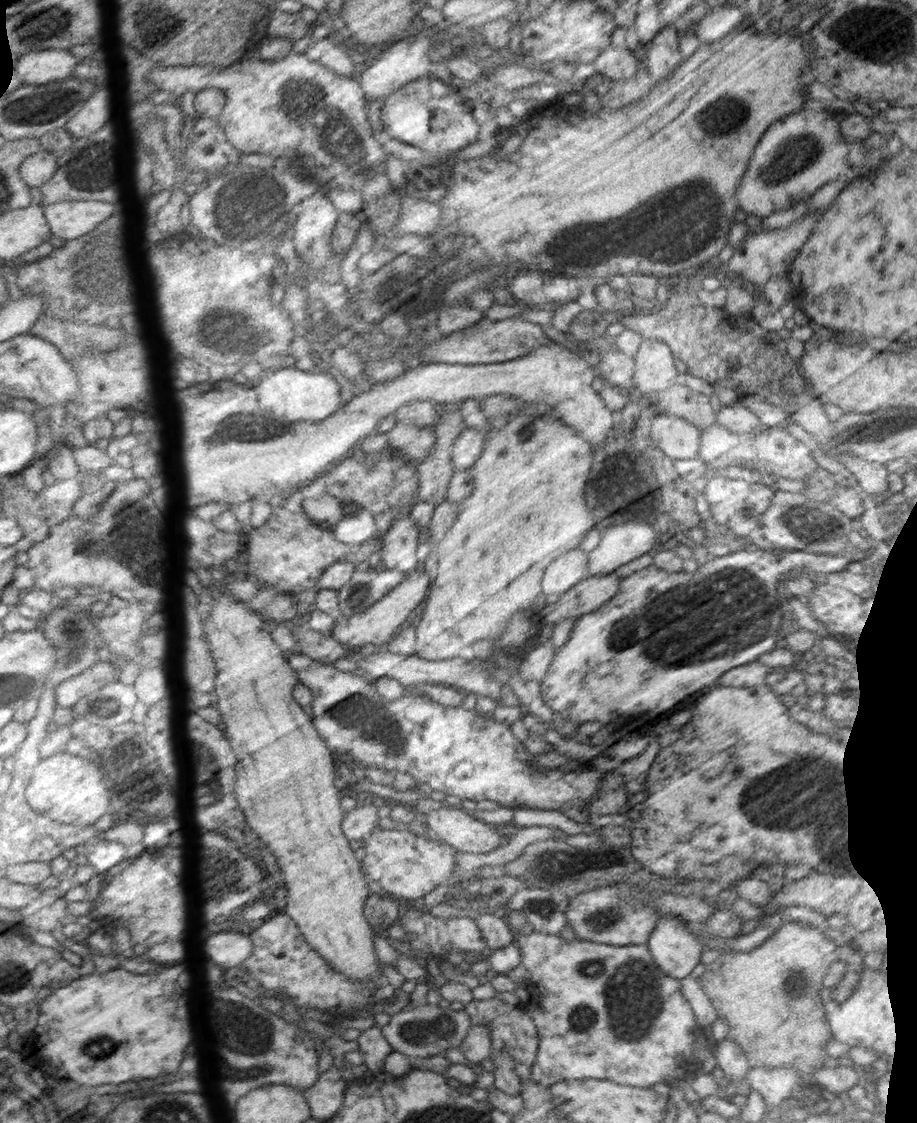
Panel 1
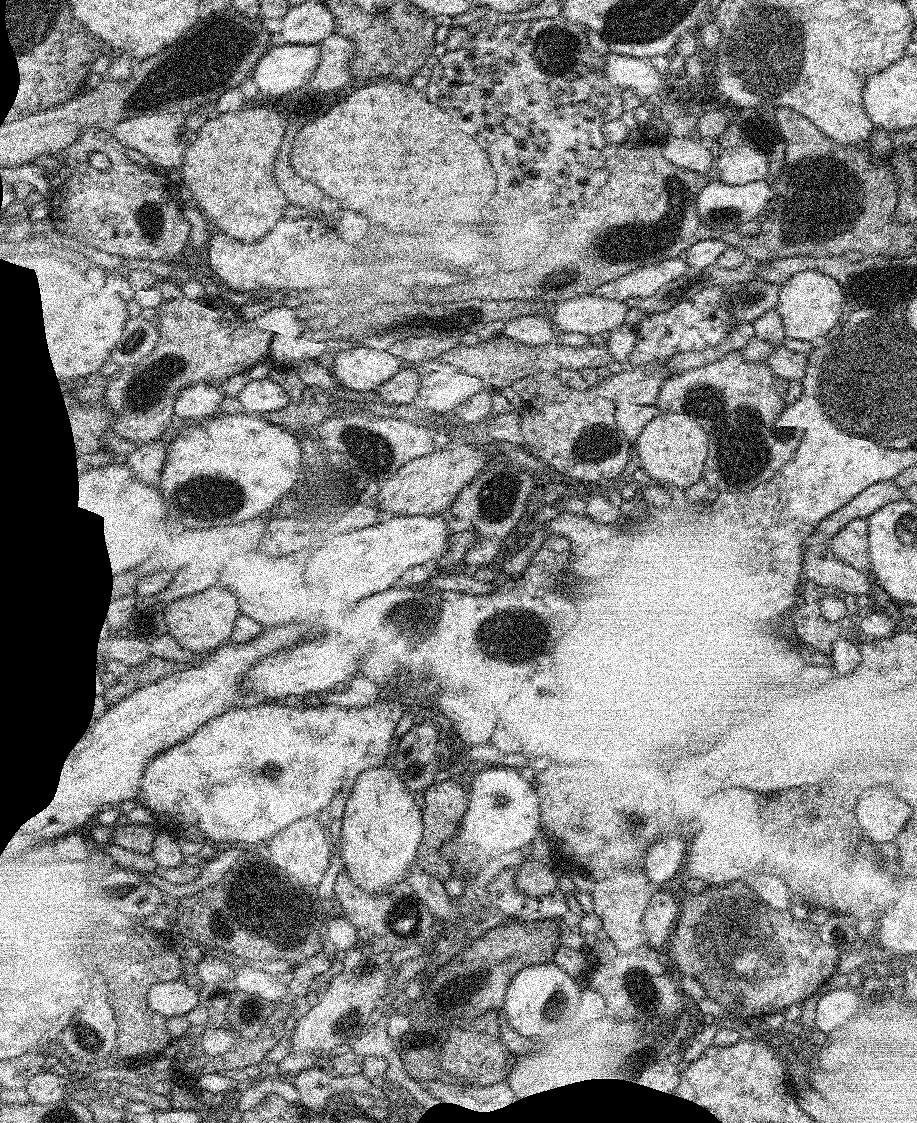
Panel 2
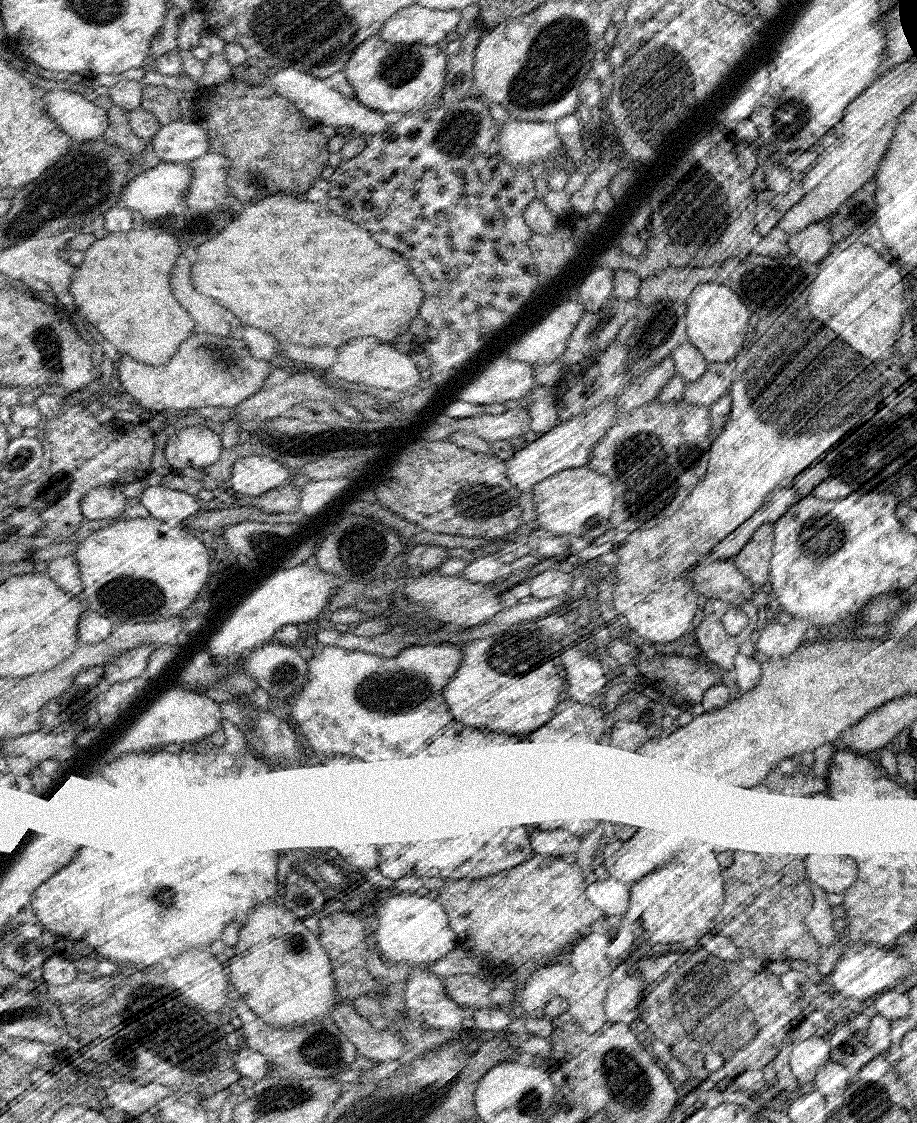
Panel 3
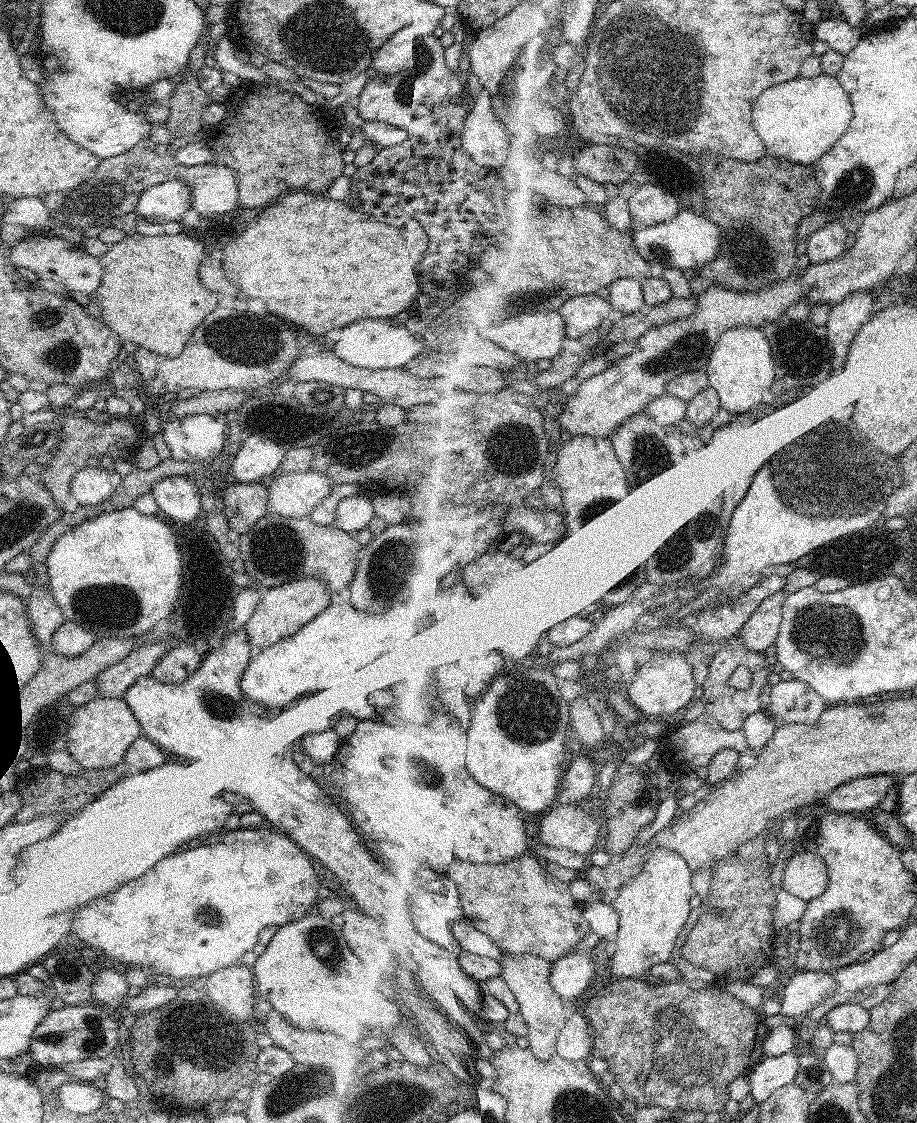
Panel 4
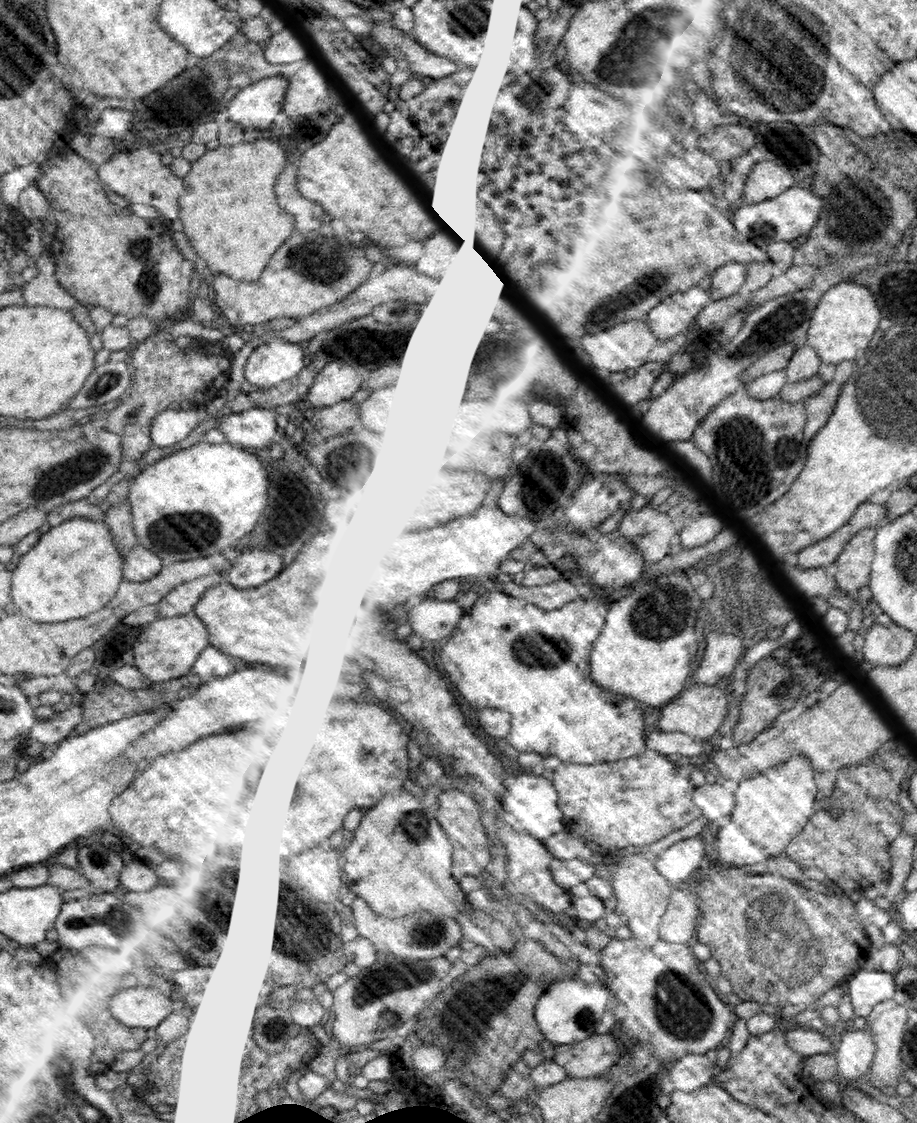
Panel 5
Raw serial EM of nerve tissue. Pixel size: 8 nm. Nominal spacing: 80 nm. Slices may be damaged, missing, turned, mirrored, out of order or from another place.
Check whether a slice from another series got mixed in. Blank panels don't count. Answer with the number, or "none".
1

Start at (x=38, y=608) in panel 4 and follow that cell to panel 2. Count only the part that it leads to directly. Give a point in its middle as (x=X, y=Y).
(x=149, y=460)

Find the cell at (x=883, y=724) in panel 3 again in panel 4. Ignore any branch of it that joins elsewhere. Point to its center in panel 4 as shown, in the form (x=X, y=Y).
(x=862, y=794)

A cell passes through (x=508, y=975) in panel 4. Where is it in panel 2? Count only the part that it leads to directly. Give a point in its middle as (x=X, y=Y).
(x=621, y=901)

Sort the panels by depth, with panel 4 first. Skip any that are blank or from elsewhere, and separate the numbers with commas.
4, 5, 3, 2

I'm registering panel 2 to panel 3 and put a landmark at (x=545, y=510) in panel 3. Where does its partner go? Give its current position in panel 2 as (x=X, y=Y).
(x=648, y=454)

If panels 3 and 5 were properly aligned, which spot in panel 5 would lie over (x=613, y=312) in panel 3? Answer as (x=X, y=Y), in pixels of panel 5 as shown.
(x=742, y=298)

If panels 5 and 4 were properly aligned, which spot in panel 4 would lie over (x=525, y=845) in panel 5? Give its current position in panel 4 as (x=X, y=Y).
(x=432, y=958)

